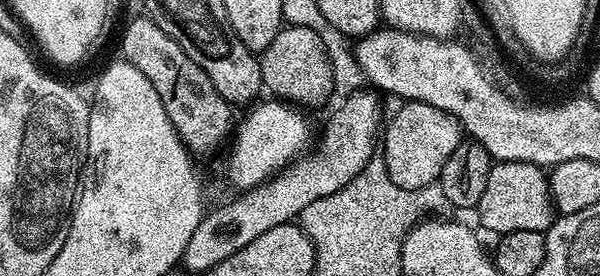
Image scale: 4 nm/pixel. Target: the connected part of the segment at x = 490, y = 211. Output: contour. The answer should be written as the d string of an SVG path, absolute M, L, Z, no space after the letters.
M499 161L485 175L485 189L477 208L479 223L495 237L518 231L541 231L555 222L557 212L551 201L549 175L540 164Z

